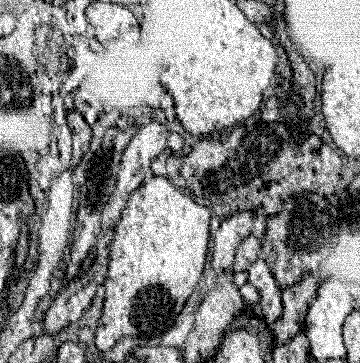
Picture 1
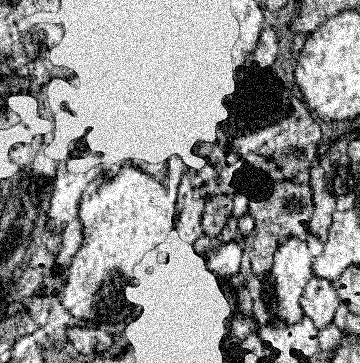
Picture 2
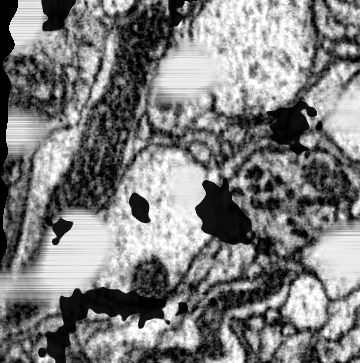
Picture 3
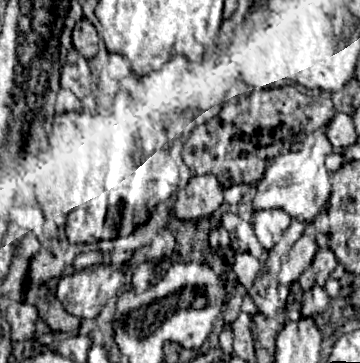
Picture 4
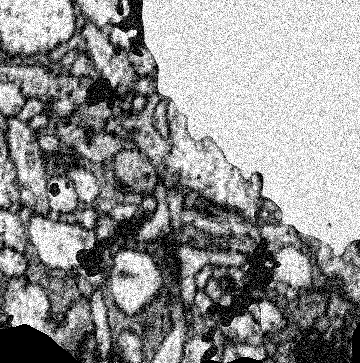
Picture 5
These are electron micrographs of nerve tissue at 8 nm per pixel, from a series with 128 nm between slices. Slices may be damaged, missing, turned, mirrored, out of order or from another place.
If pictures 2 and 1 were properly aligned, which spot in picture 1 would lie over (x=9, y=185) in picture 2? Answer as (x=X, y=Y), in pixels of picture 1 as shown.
(x=38, y=193)

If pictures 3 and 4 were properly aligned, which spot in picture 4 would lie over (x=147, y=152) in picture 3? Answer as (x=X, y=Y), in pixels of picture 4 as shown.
(x=63, y=133)

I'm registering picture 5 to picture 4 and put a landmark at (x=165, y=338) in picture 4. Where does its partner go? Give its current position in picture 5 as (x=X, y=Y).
(x=159, y=321)

